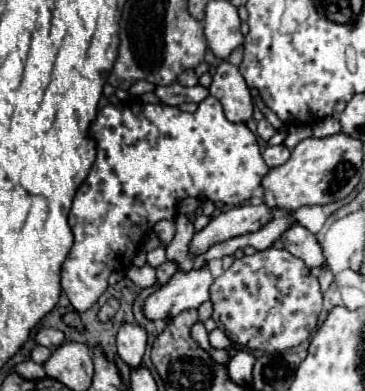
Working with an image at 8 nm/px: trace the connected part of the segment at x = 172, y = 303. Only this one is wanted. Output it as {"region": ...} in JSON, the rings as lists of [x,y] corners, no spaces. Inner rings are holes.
{"region":[[[209,267],[191,271],[177,271],[167,285],[159,287],[145,301],[145,315],[153,321],[165,321],[167,317],[175,317],[185,309],[197,309],[201,303],[209,299],[209,287],[213,277]]]}

